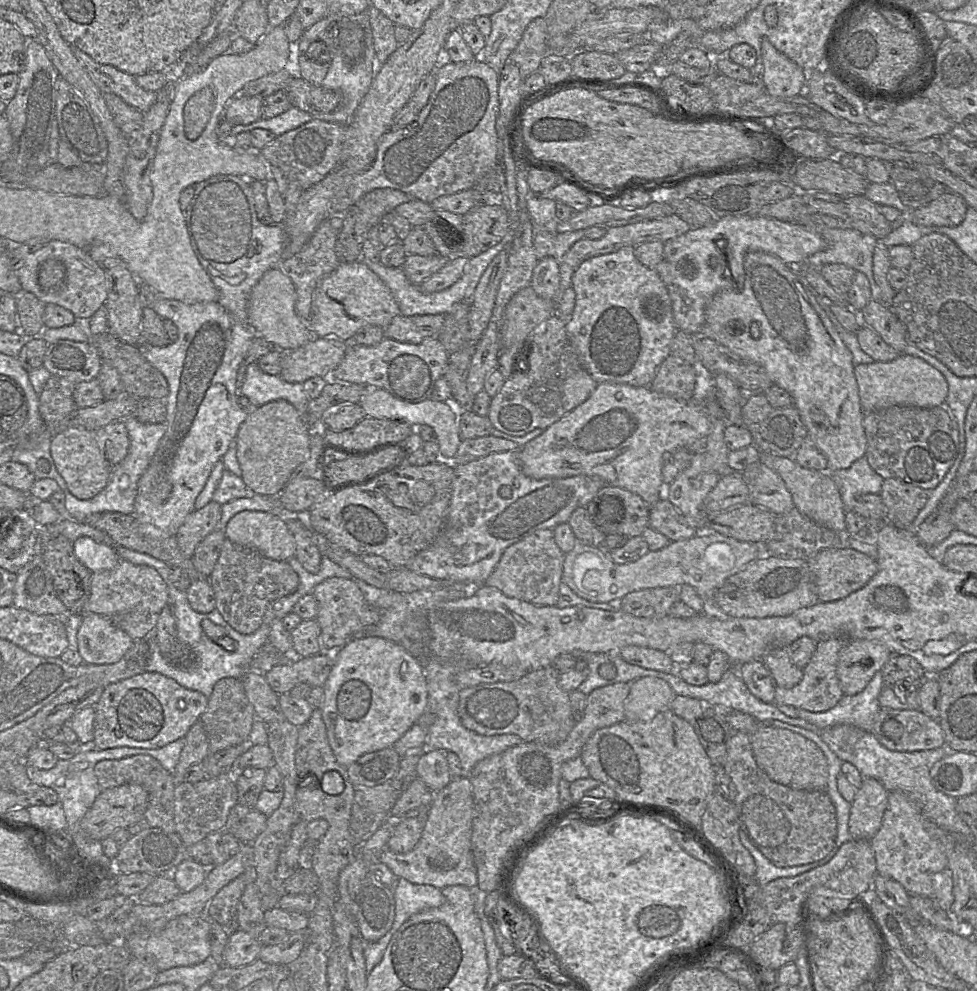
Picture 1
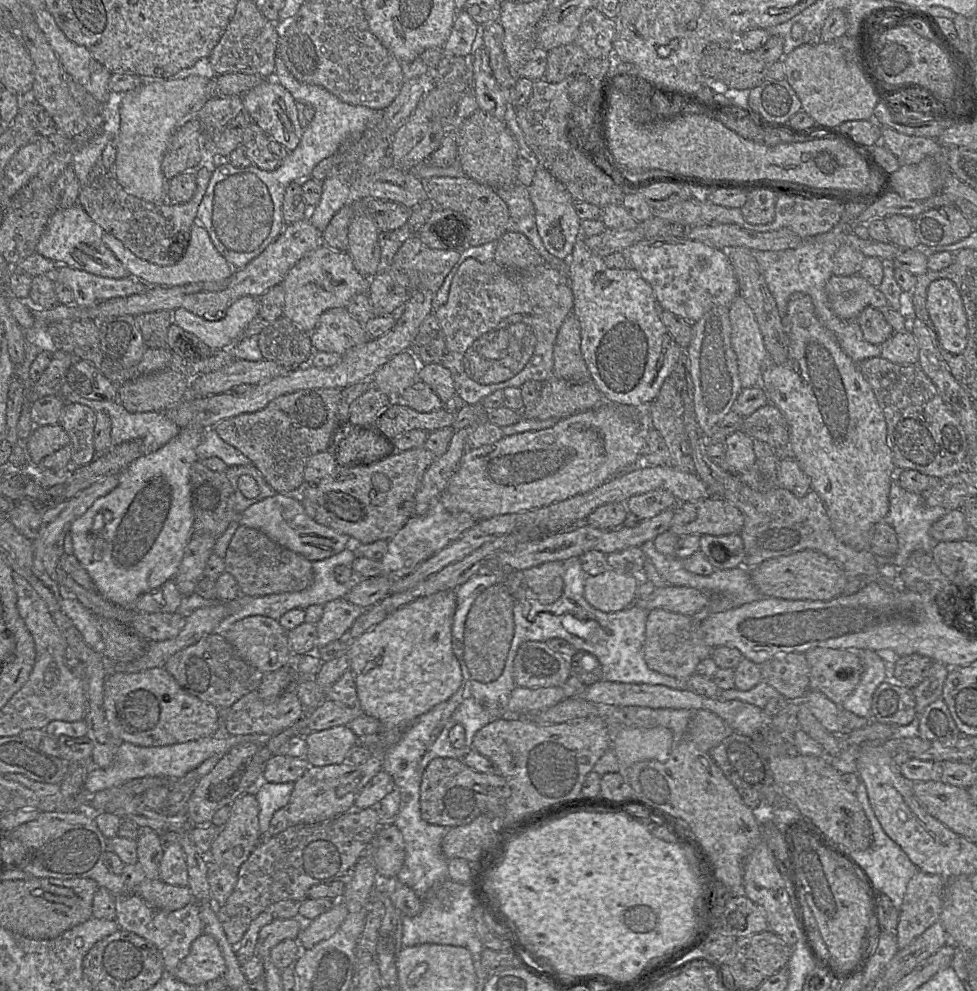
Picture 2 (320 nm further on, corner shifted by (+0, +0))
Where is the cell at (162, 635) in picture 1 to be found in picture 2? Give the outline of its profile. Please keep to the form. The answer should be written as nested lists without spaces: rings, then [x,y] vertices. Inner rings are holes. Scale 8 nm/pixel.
[[[214,633],[172,655],[164,668],[186,693],[218,709],[229,709],[243,696],[257,690],[264,676],[244,661],[222,635]]]

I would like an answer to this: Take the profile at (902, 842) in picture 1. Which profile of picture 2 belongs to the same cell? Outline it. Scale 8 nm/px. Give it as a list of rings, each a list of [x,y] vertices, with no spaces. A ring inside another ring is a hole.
[[[918,871],[908,882],[899,910],[896,938],[898,949],[908,946],[939,921],[946,881],[950,877]]]

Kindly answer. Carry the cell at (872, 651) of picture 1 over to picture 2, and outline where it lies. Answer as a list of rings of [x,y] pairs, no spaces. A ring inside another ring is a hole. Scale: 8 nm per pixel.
[[[813,648],[805,656],[810,667],[809,688],[823,693],[841,706],[858,686],[863,673],[858,652]]]

